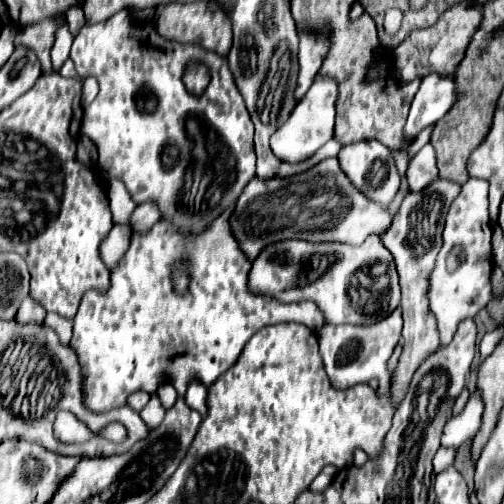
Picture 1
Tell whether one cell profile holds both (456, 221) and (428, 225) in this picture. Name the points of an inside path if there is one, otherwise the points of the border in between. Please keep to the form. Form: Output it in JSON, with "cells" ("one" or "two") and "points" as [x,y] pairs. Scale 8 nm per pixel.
{"cells":"two","points":[[429,305],[427,298],[429,276],[433,271],[436,257],[442,246],[442,233],[446,224],[449,206],[459,195],[461,185]]}

